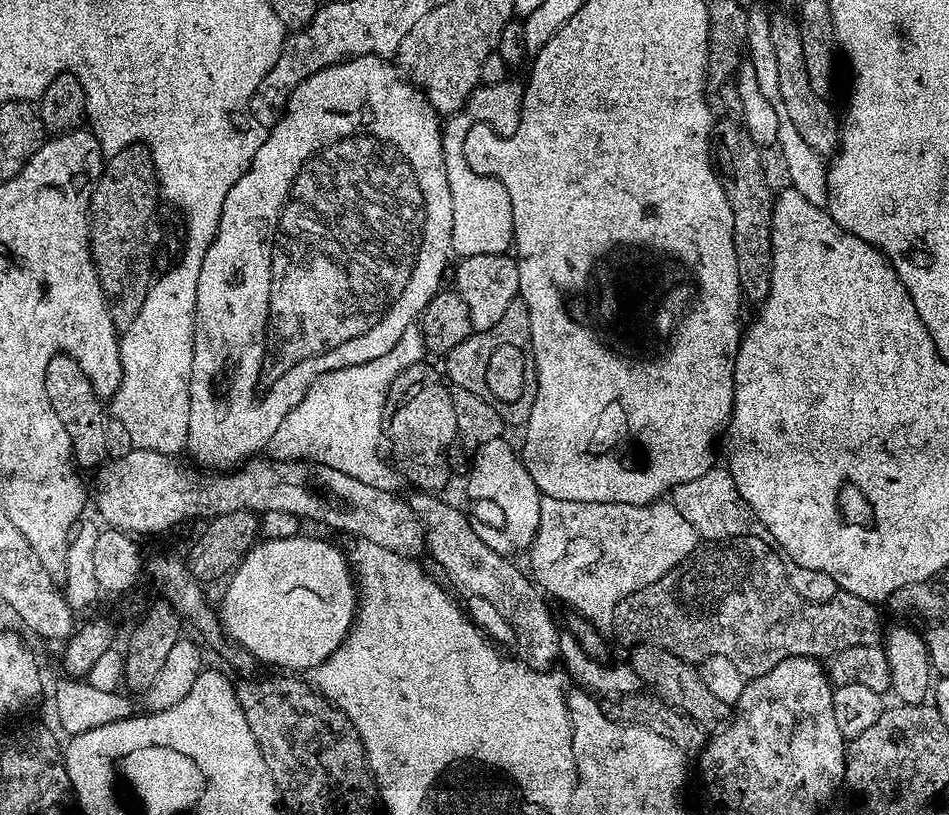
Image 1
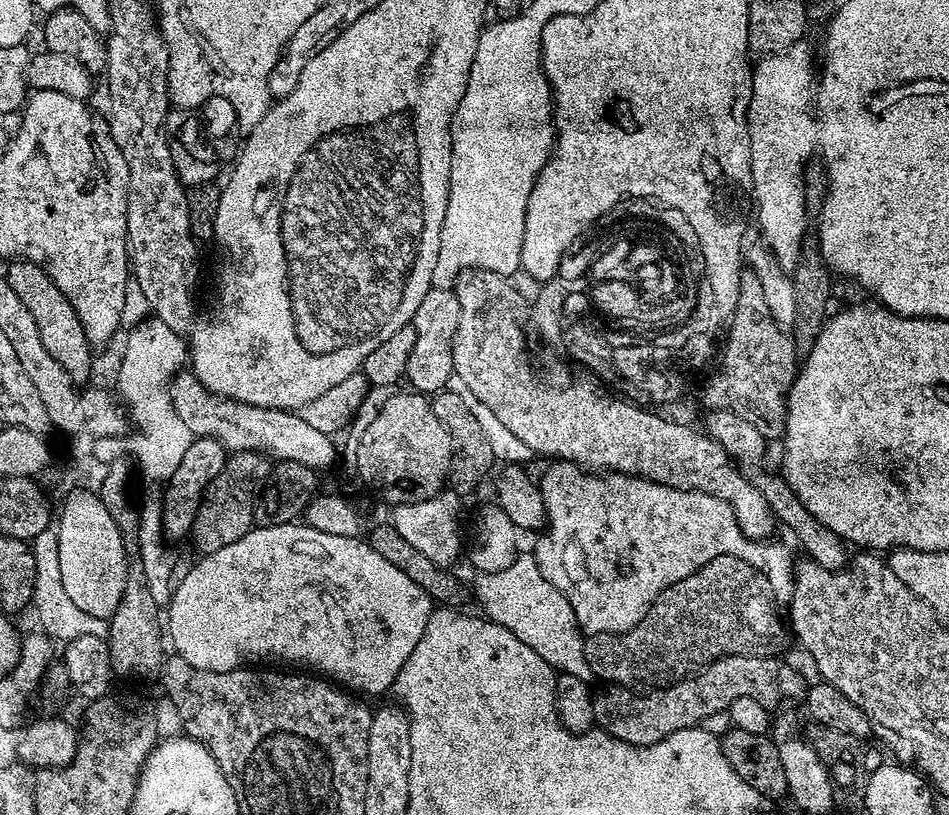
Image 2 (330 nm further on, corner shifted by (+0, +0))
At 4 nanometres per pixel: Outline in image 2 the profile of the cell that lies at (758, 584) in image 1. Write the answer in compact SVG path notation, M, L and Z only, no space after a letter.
M719 556L710 562L706 562L706 566L702 566L697 572L694 572L682 578L682 582L674 582L674 586L670 586L666 590L662 590L662 594L658 594L658 598L650 606L650 610L646 610L646 614L642 618L642 622L638 622L629 632L607 632L606 634L598 634L597 636L588 636L584 641L586 662L592 671L593 677L598 681L608 680L609 685L619 686L622 688L630 688L633 690L653 690L667 688L671 684L691 676L693 672L699 672L701 668L705 668L708 664L713 664L716 660L721 660L724 656L771 656L773 654L783 653L783 648L788 644L788 636L790 640L790 628L780 617L781 605L777 601L777 594L773 591L773 585L768 581L767 577L761 573L753 564L748 564L742 558L737 556Z

